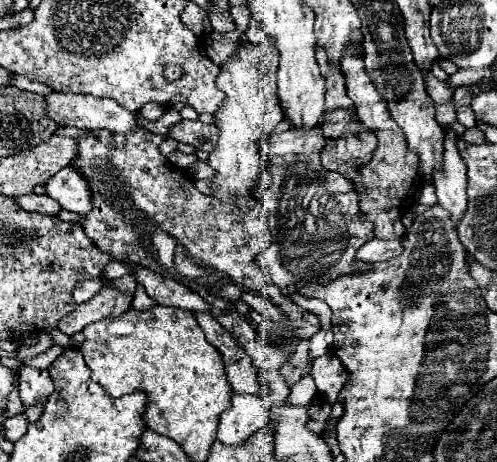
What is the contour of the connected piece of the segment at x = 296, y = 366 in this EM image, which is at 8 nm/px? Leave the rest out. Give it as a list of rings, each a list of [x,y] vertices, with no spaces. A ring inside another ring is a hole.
[[[301,340],[301,344],[297,344],[297,352],[291,356],[291,366],[287,366],[287,372],[283,376],[287,376],[287,385],[291,387],[305,372],[311,370],[311,362],[307,360],[309,356],[309,340]]]

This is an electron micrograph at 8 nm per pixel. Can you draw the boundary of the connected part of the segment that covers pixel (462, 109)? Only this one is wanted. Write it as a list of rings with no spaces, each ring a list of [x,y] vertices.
[[[457,106],[457,120],[461,124],[465,124],[467,128],[475,126],[475,114],[473,114],[473,108],[471,106]]]

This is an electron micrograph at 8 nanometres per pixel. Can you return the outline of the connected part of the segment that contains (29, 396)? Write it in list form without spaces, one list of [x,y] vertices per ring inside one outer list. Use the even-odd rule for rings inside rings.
[[[21,366],[19,370],[19,396],[25,406],[39,404],[53,392],[53,382],[49,372],[31,368],[31,366]]]

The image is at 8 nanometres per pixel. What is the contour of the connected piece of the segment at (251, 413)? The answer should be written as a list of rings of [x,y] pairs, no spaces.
[[[233,394],[231,408],[219,418],[217,438],[223,440],[223,444],[243,444],[267,422],[267,400],[255,394]]]

